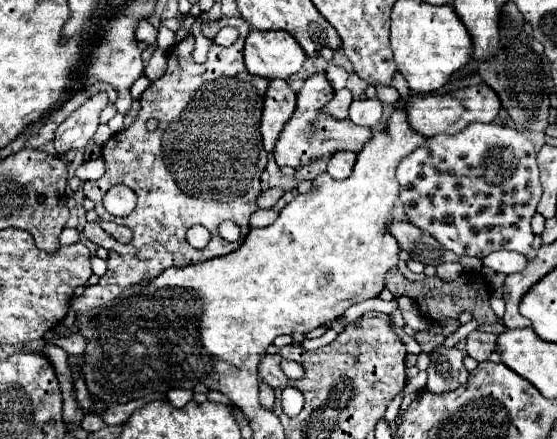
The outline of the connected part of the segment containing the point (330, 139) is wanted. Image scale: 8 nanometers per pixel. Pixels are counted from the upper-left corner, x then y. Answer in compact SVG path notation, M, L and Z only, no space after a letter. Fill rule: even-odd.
M315 74L311 76L301 92L297 94L297 108L291 116L291 120L283 126L273 156L279 168L291 166L295 170L311 164L313 160L333 154L337 150L351 150L351 152L361 152L361 148L371 140L371 130L367 126L357 126L351 120L335 120L333 116L321 112L321 108L333 98L333 88L329 86L325 74Z

